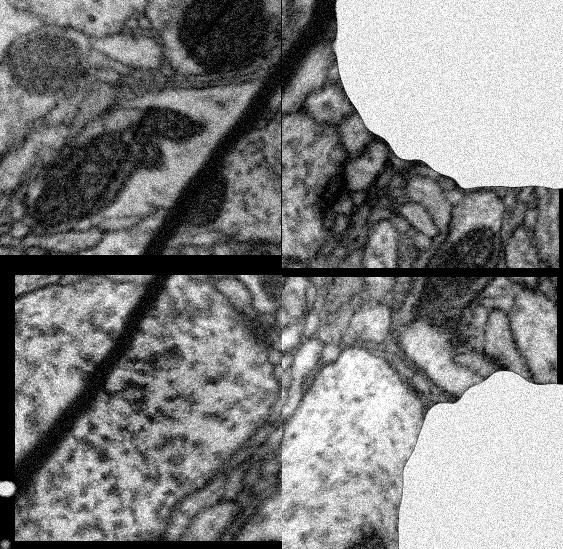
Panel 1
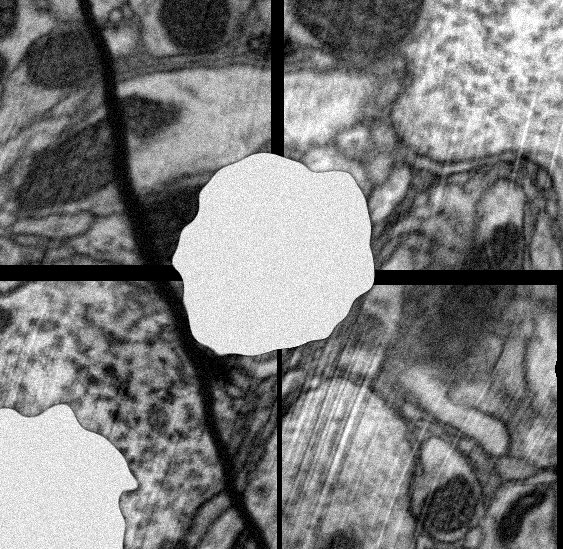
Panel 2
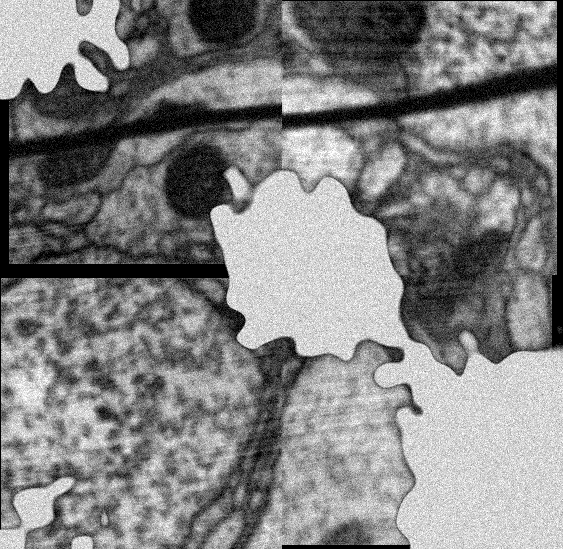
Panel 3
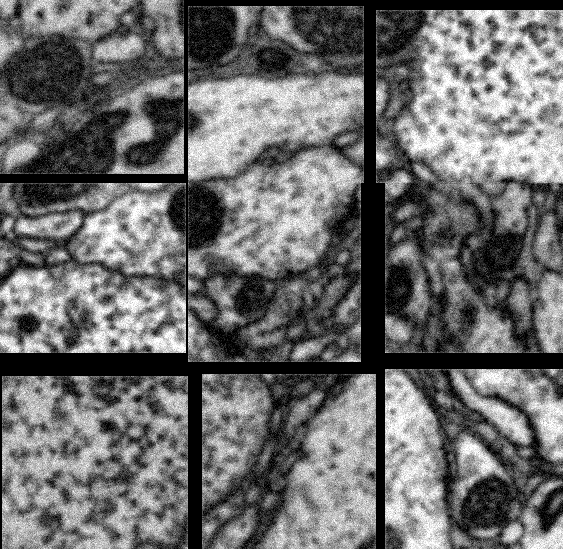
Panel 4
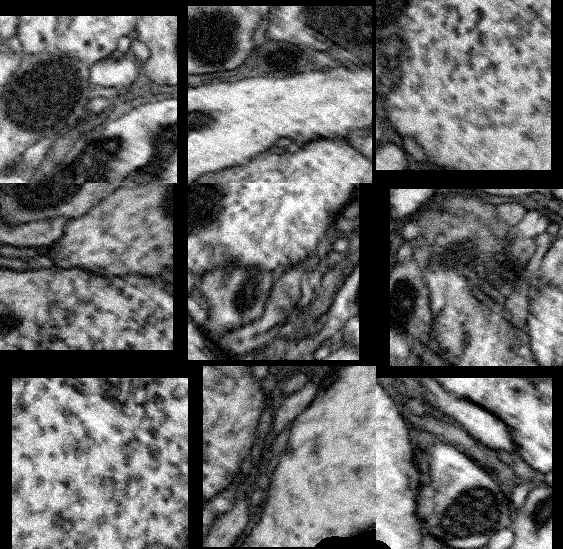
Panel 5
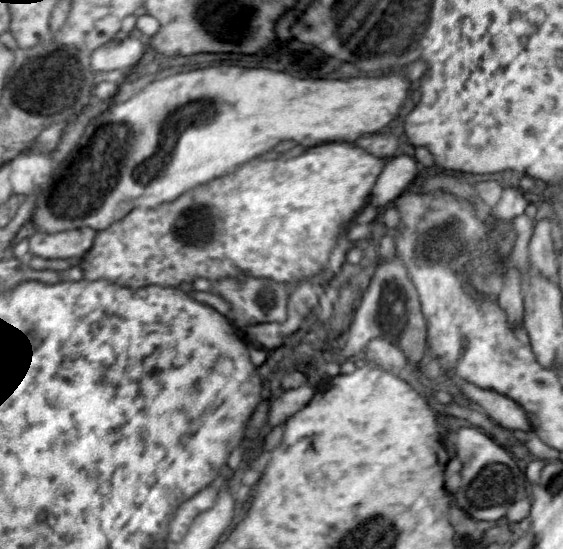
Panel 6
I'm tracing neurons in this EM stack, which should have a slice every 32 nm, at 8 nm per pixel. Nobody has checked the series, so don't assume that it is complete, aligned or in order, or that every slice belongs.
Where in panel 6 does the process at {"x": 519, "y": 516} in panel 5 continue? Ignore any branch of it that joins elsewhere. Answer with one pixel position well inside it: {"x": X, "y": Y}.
{"x": 561, "y": 521}

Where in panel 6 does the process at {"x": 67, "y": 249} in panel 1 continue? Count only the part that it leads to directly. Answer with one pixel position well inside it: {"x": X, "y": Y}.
{"x": 80, "y": 242}

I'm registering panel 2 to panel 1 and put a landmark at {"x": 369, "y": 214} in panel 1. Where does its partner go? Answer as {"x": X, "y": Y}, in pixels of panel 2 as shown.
{"x": 387, "y": 241}

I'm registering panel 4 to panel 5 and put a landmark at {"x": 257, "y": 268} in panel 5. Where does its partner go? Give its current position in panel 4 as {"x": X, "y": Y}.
{"x": 257, "y": 280}

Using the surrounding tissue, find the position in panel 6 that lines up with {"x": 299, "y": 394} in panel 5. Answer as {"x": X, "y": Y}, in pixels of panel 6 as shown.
{"x": 296, "y": 391}

